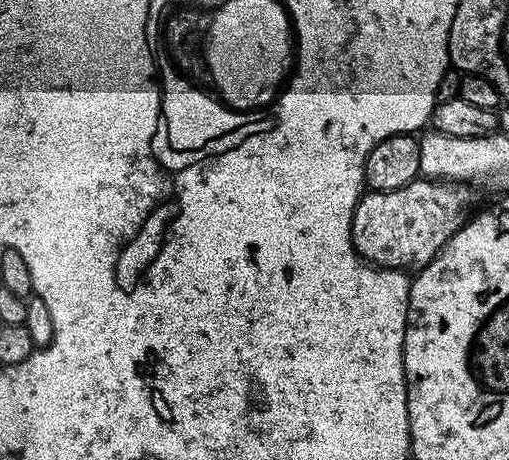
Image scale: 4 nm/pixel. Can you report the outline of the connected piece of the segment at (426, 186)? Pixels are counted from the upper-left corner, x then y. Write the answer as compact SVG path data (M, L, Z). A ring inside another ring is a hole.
M419 178L408 182L408 186L400 186L400 190L388 190L387 192L367 191L354 207L354 217L350 223L350 237L354 243L354 249L358 251L359 256L368 264L373 264L375 268L383 270L421 270L424 266L428 266L440 254L440 250L448 241L454 237L462 228L468 219L468 213L471 211L470 203L473 202L474 196L470 193L471 185L466 182L457 180L431 180L429 178Z

